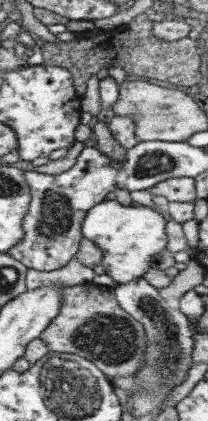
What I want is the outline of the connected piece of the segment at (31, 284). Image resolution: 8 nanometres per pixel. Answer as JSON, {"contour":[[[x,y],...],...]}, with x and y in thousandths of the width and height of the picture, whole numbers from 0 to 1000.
{"contour":[[[356,608],[332,627],[274,641],[245,641],[245,646],[139,639],[120,679],[139,691],[159,691],[178,686],[178,679],[197,682],[207,677],[313,677],[313,682],[341,682],[433,672],[457,656],[447,637],[418,637]]]}

